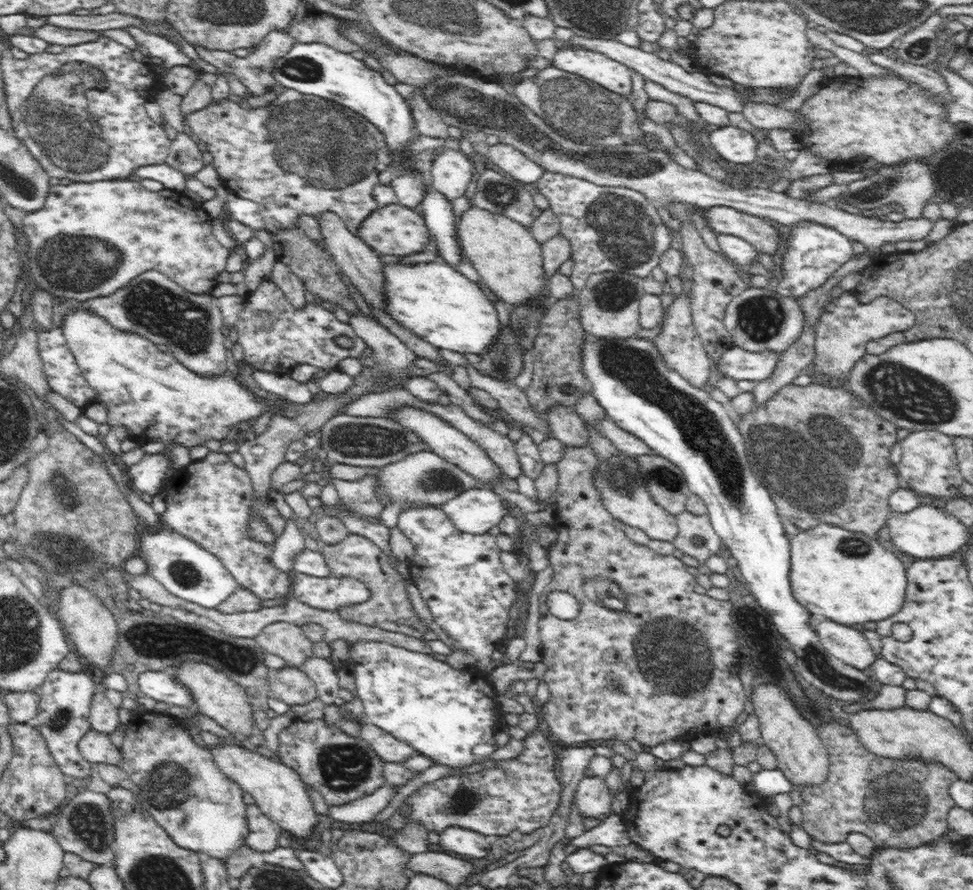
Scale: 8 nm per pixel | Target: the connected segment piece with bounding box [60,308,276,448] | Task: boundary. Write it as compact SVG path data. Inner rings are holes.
M86 308L69 311L64 315L60 327L84 378L90 387L98 392L98 400L108 404L107 423L112 426L123 426L138 442L160 438L164 442L178 442L180 447L190 448L210 438L222 440L232 430L232 426L244 420L252 420L258 414L276 414L276 410L266 408L260 402L260 396L250 388L243 387L231 373L216 376L196 374L195 371L188 370L183 363L176 361L169 352L158 350L157 344L143 335L116 330L111 323Z

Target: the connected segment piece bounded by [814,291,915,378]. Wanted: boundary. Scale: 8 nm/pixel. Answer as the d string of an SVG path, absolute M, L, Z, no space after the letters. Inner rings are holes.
M843 291L823 306L822 314L816 319L815 330L815 365L822 374L832 378L849 376L850 369L867 353L867 342L887 337L888 334L908 330L915 324L915 314L896 299L882 294L871 303L862 304L851 291Z

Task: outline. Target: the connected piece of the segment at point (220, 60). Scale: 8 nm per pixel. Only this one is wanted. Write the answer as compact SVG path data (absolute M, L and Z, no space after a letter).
M288 29L275 30L270 32L264 37L264 40L246 57L238 57L230 50L210 50L201 48L200 45L192 45L194 52L196 52L198 58L212 64L217 69L224 73L235 74L248 89L248 92L252 92L252 97L262 96L268 94L268 90L277 84L272 77L272 64L276 58L284 56L291 48L296 44L297 40L288 33Z

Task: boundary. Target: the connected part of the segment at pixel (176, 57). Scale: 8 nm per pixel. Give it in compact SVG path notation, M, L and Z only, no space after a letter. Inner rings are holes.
M128 27L126 29L137 42L147 47L150 57L156 56L156 58L162 58L162 60L164 60L161 64L161 69L156 70L161 77L163 73L168 70L168 68L172 68L172 66L178 66L178 64L192 66L192 59L180 51L180 48L170 40L159 35L148 34L140 28Z

